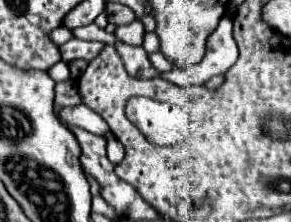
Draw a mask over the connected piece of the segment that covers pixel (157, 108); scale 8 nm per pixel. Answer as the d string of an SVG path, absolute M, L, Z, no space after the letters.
M134 97L126 105L126 117L158 145L180 143L178 135L178 109L148 97Z

